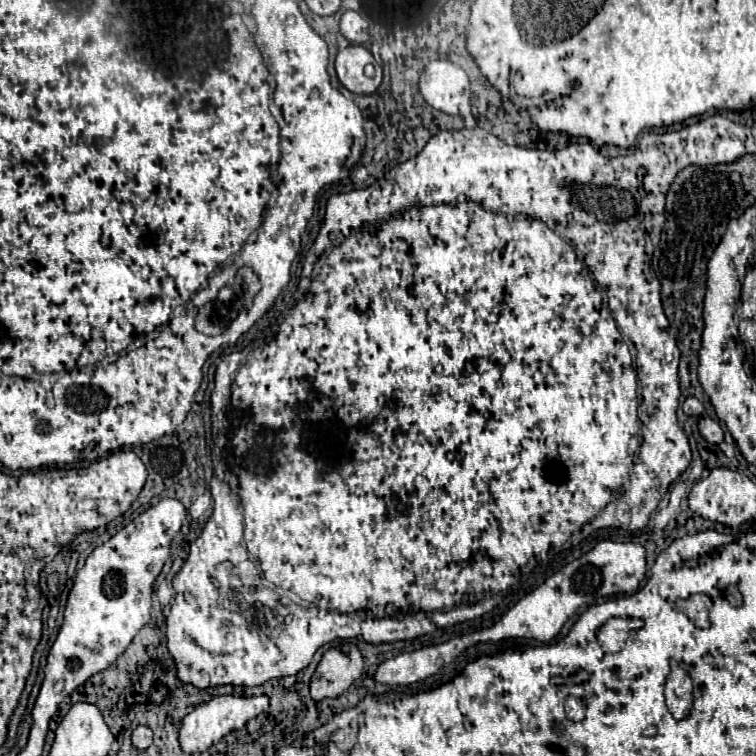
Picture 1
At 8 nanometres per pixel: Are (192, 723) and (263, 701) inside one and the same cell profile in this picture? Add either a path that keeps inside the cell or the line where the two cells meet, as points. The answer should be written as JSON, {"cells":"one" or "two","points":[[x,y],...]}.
{"cells":"one","points":[[192,717],[226,706]]}

